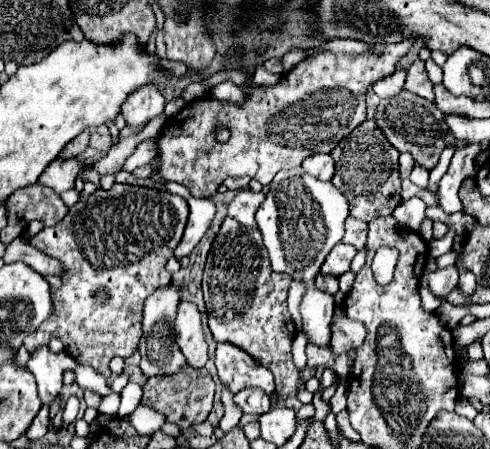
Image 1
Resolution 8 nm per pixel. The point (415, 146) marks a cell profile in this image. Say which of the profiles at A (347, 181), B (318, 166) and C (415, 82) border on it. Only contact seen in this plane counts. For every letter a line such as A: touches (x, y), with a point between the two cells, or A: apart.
A: touches (386, 136)
B: apart
C: touches (419, 95)

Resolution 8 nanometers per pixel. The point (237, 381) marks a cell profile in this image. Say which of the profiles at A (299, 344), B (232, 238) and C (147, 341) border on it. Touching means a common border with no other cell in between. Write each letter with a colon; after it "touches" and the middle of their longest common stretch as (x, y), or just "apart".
A: apart
B: touches (253, 359)
C: apart

